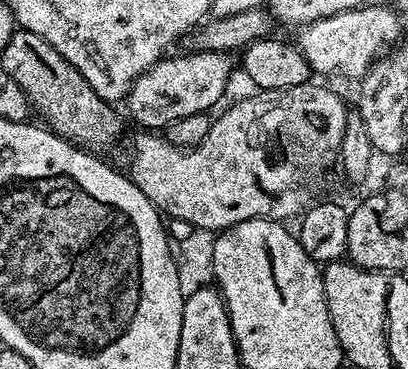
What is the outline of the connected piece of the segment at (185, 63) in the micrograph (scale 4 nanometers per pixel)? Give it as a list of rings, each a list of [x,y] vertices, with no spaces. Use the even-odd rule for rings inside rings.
[[[191,51],[186,54],[172,54],[160,59],[148,71],[141,73],[141,77],[137,77],[131,86],[125,106],[128,113],[143,126],[140,128],[166,129],[170,123],[177,121],[177,117],[210,112],[211,106],[226,93],[227,82],[231,79],[231,63],[224,52]]]

